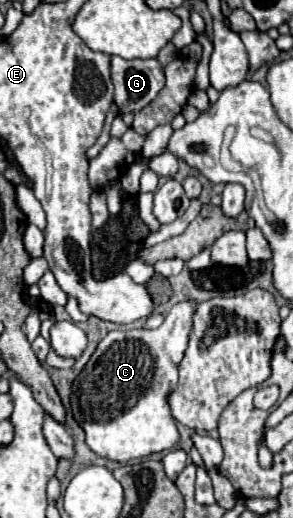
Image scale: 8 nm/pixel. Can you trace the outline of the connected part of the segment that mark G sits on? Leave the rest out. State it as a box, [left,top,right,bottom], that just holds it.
[112,57,164,113]

